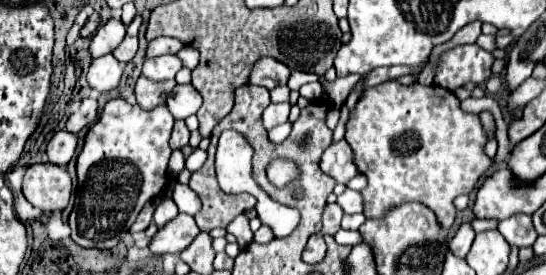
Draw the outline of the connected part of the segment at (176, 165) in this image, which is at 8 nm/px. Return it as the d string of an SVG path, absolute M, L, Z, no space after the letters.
M172 151L172 157L170 157L168 163L168 172L172 177L176 178L176 175L182 171L182 167L184 167L182 151Z

